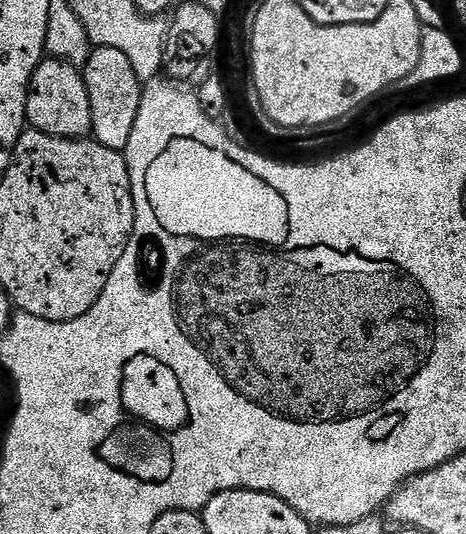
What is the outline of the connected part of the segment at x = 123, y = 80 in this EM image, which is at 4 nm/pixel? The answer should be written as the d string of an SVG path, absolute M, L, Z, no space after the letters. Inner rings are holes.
M117 47L92 48L81 72L89 91L89 111L93 111L91 133L94 140L110 149L126 150L129 135L133 135L133 123L137 123L137 111L141 111L144 82L139 81L128 56Z

